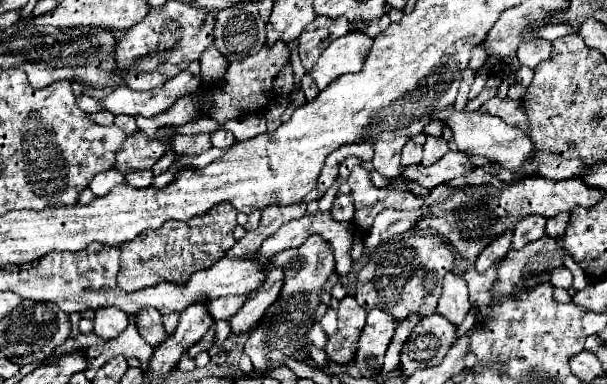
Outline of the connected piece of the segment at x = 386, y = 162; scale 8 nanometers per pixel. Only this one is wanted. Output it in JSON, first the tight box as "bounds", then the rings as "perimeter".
{"bounds":[373,137,407,179],"perimeter":[[[395,137],[391,141],[375,143],[375,155],[373,155],[375,171],[387,179],[399,177],[401,175],[399,155],[401,155],[401,149],[405,143],[407,143],[407,137]]]}

